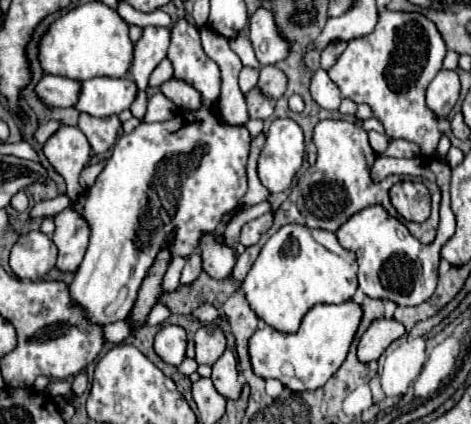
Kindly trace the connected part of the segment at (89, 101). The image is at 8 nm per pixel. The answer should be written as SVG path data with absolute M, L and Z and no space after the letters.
M89 78L81 82L81 92L75 104L77 112L91 116L111 116L127 110L135 98L135 82L123 78Z

